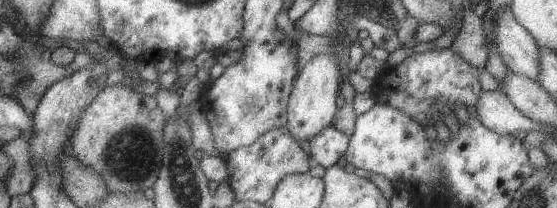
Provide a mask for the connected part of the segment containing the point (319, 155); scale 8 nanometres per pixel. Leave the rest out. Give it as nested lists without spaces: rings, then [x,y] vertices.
[[[334,125],[312,140],[312,157],[326,169],[332,168],[349,147],[349,136]]]

